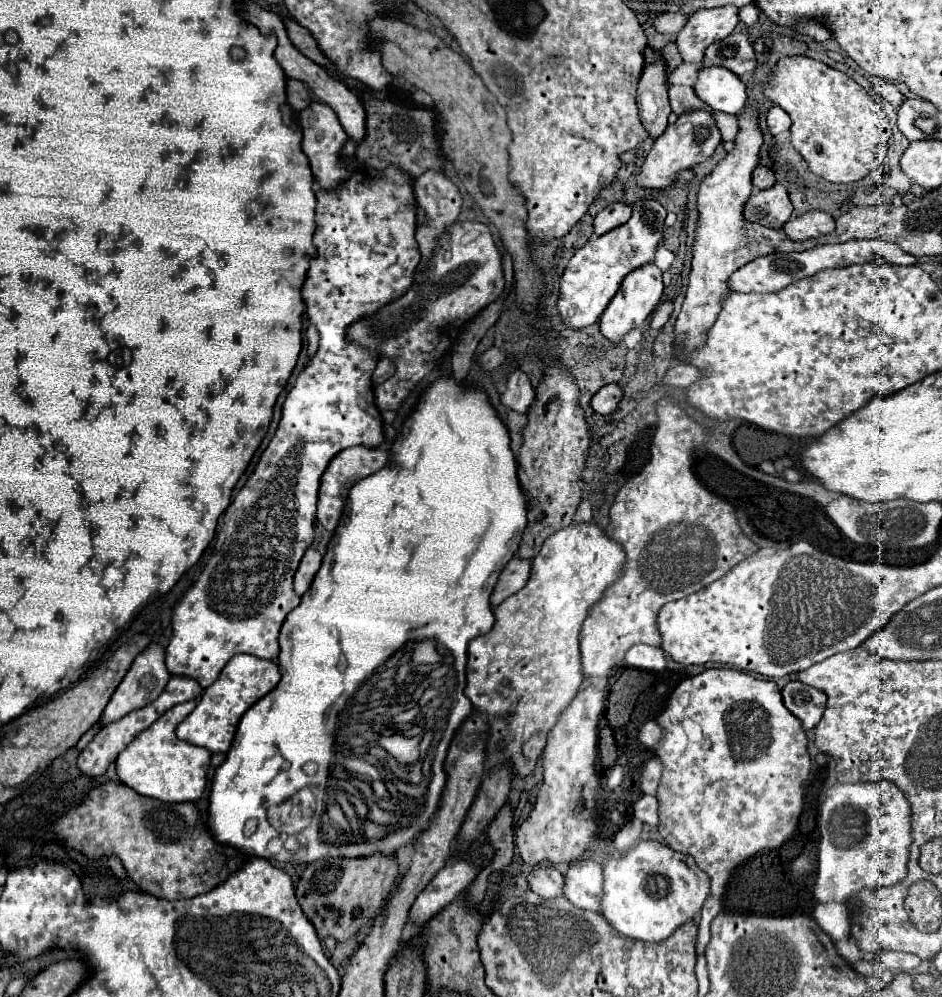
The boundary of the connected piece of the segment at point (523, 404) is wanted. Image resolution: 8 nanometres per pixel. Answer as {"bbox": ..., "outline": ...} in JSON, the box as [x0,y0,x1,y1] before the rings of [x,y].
{"bbox":[501,368,535,412],"outline":[[[517,368],[511,376],[509,376],[509,382],[507,382],[507,392],[501,396],[501,402],[517,412],[527,412],[531,402],[535,398],[535,390],[531,386],[531,380],[529,376]]]}

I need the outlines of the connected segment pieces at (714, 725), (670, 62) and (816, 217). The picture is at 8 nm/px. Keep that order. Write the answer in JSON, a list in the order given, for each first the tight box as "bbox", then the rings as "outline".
[{"bbox":[657,668,811,952],"outline":[[[709,668],[703,674],[691,676],[687,680],[683,680],[675,692],[669,698],[667,708],[663,710],[663,714],[657,718],[657,722],[665,728],[665,736],[657,748],[657,756],[663,762],[663,776],[661,776],[661,784],[657,788],[657,800],[659,800],[659,834],[663,836],[663,840],[677,852],[683,854],[691,854],[697,862],[697,866],[701,870],[705,870],[711,876],[711,896],[707,898],[705,906],[703,906],[703,918],[699,924],[699,938],[697,938],[697,952],[705,950],[707,942],[709,942],[709,930],[711,930],[711,922],[717,916],[717,912],[723,908],[723,898],[725,898],[725,888],[727,882],[731,878],[731,872],[745,862],[749,856],[763,852],[763,850],[773,850],[779,848],[781,844],[785,844],[793,832],[797,830],[799,824],[799,816],[803,812],[805,806],[805,790],[803,790],[803,780],[805,776],[809,776],[811,772],[811,756],[809,756],[809,738],[801,726],[801,722],[785,708],[783,700],[781,700],[781,692],[777,688],[777,684],[773,680],[765,680],[765,678],[755,678],[747,672],[735,670],[735,668]]]},{"bbox":[663,42,681,72],"outline":[[[675,42],[667,44],[667,48],[663,48],[663,56],[667,60],[667,72],[671,72],[675,66],[681,64],[681,56],[679,56],[679,52],[675,48]]]},{"bbox":[783,212,835,242],"outline":[[[805,212],[801,216],[791,218],[785,226],[783,226],[785,234],[791,240],[803,242],[803,240],[811,240],[811,238],[819,238],[821,232],[831,232],[835,230],[835,220],[827,214],[827,212]]]}]

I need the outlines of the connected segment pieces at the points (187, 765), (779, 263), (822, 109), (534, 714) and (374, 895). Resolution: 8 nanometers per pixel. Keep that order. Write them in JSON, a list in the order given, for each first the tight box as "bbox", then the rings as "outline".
[{"bbox":[117,702,211,802],"outline":[[[187,702],[167,710],[117,756],[117,776],[123,784],[133,788],[141,796],[159,798],[163,802],[195,802],[203,796],[211,752],[207,748],[183,742],[175,736],[175,728],[193,708],[195,702]]]},{"bbox":[729,240,917,294],"outline":[[[851,240],[845,244],[825,244],[817,246],[813,250],[805,252],[791,252],[791,254],[767,254],[761,258],[755,258],[753,262],[741,266],[735,274],[729,278],[729,286],[735,292],[755,292],[755,294],[765,294],[765,292],[779,292],[787,288],[791,282],[797,282],[801,278],[813,276],[819,270],[825,268],[839,268],[839,266],[853,266],[853,264],[865,264],[865,262],[889,262],[889,264],[899,264],[899,266],[913,266],[917,262],[915,256],[903,252],[899,246],[889,244],[889,242],[879,242],[879,240]]]},{"bbox":[763,56,891,182],"outline":[[[785,56],[773,66],[769,82],[763,86],[763,94],[791,116],[791,144],[807,160],[809,170],[815,176],[829,182],[855,182],[883,164],[885,144],[891,136],[889,118],[879,104],[847,74],[807,56]]]},{"bbox":[465,522,627,776],"outline":[[[579,522],[579,524],[571,524],[563,530],[559,530],[557,534],[551,534],[551,538],[547,538],[547,542],[543,544],[541,552],[533,558],[533,566],[531,566],[531,576],[529,582],[525,584],[525,588],[521,588],[517,594],[509,596],[507,600],[503,600],[497,608],[495,608],[495,628],[489,634],[481,634],[477,636],[471,644],[469,644],[469,662],[467,662],[467,688],[465,688],[465,696],[469,696],[471,704],[475,706],[475,710],[479,712],[487,712],[489,714],[489,724],[491,724],[491,738],[487,742],[487,770],[499,766],[501,762],[513,760],[513,768],[517,776],[527,776],[533,772],[537,758],[541,756],[545,742],[547,742],[547,734],[551,732],[551,728],[555,726],[555,720],[559,718],[559,712],[563,712],[571,700],[577,694],[577,688],[583,682],[583,674],[581,674],[581,658],[579,658],[579,634],[583,630],[583,622],[587,618],[587,614],[591,612],[591,608],[603,598],[607,586],[615,584],[615,580],[619,580],[623,576],[623,566],[625,566],[627,554],[623,550],[623,546],[619,546],[613,538],[609,538],[607,530],[603,526],[599,526],[597,522]]]},{"bbox":[297,854,397,944],"outline":[[[373,854],[367,858],[355,858],[355,860],[343,860],[343,858],[329,858],[329,860],[317,860],[311,862],[297,886],[297,902],[303,908],[309,922],[315,926],[317,936],[325,940],[327,936],[335,938],[339,944],[347,944],[351,938],[355,938],[383,908],[389,894],[395,890],[395,878],[397,878],[397,858],[385,856],[385,854]]]}]

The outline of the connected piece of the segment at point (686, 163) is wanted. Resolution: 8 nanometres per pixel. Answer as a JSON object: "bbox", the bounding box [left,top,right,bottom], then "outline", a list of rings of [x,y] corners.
{"bbox":[635,110,721,190],"outline":[[[695,110],[681,114],[677,122],[673,126],[667,126],[667,130],[653,142],[653,148],[649,150],[643,166],[635,174],[637,186],[653,188],[653,190],[665,190],[673,186],[675,180],[679,178],[679,172],[705,162],[719,144],[721,144],[721,134],[709,112]]]}

